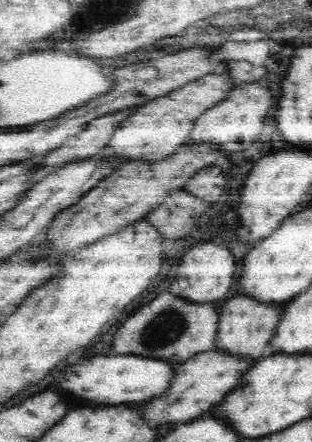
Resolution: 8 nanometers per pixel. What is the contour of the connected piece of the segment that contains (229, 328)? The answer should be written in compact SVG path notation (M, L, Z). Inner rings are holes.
M236 295L230 301L227 299L218 309L216 350L242 358L250 358L250 360L262 358L269 352L269 343L276 333L276 327L280 323L286 303L264 303L244 295Z

